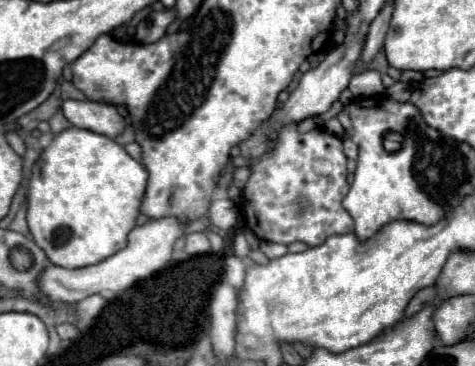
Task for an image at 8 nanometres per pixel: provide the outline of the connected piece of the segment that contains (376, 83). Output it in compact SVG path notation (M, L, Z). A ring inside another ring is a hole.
M365 70L361 74L355 74L349 82L349 90L355 98L371 98L371 96L385 94L385 86L381 82L381 72Z

